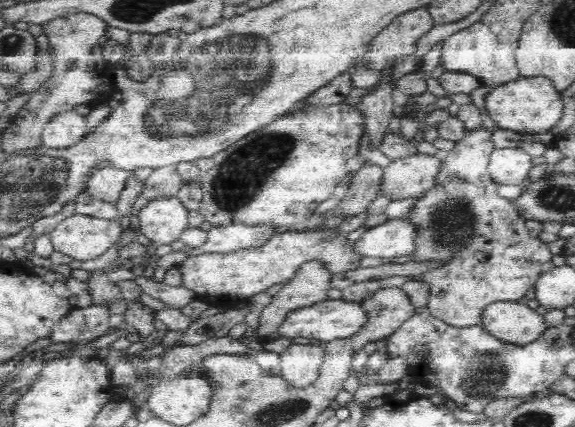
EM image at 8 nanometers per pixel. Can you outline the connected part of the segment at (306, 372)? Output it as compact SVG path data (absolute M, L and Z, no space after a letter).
M320 343L291 344L282 350L279 374L293 385L309 385L319 376L323 353Z

